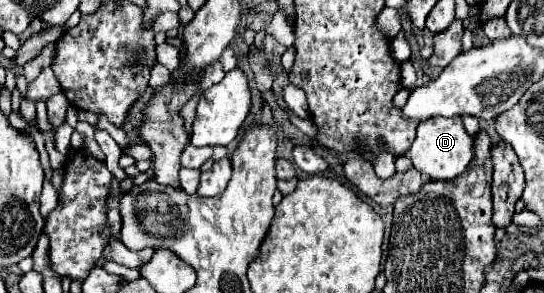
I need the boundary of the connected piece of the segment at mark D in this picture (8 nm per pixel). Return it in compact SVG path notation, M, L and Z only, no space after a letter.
M462 117L452 119L428 119L428 123L418 125L416 141L412 143L406 157L412 161L414 169L430 175L432 179L454 179L466 171L470 159L474 157L472 151L472 137L466 133L462 125Z

